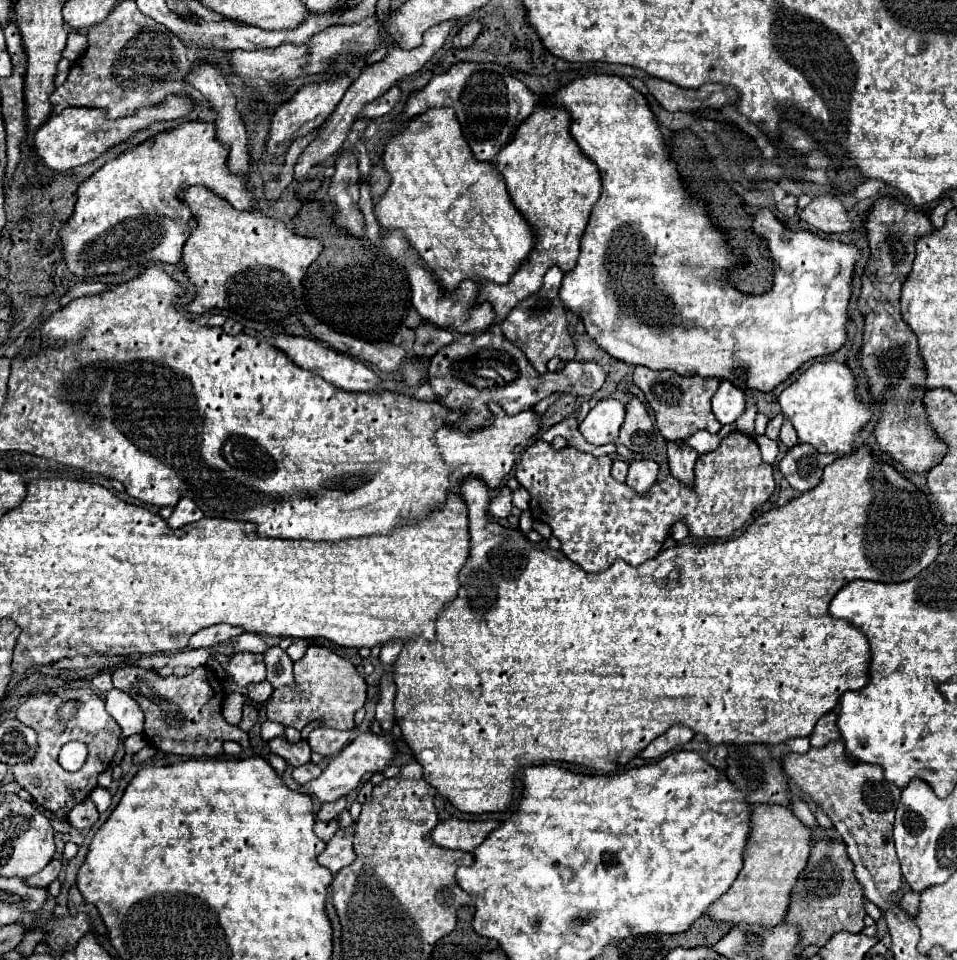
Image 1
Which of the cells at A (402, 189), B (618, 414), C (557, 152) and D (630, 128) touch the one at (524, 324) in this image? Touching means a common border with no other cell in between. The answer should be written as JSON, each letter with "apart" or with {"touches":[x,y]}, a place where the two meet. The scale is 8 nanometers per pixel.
{"A":"apart","B":"apart","C":{"touches":[533,293]},"D":{"touches":[560,298]}}

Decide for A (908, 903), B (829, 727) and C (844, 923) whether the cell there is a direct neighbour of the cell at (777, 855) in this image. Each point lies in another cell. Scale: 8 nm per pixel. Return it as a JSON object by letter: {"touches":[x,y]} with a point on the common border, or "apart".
{"A":"apart","B":"apart","C":{"touches":[796,880]}}

